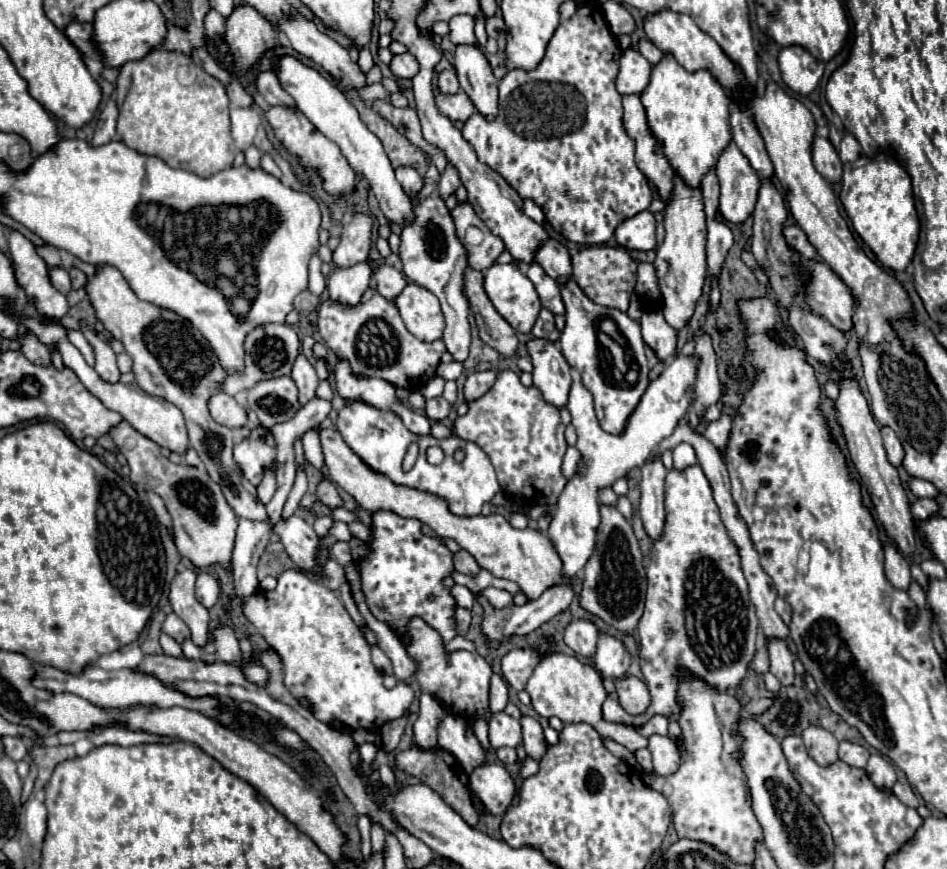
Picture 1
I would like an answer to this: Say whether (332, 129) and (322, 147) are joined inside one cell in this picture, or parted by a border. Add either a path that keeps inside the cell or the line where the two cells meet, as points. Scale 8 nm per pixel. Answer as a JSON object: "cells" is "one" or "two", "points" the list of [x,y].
{"cells":"two","points":[[297,109],[328,140],[332,140],[332,142],[335,142],[340,147],[344,158],[348,160],[350,166],[359,174],[359,179]]}

